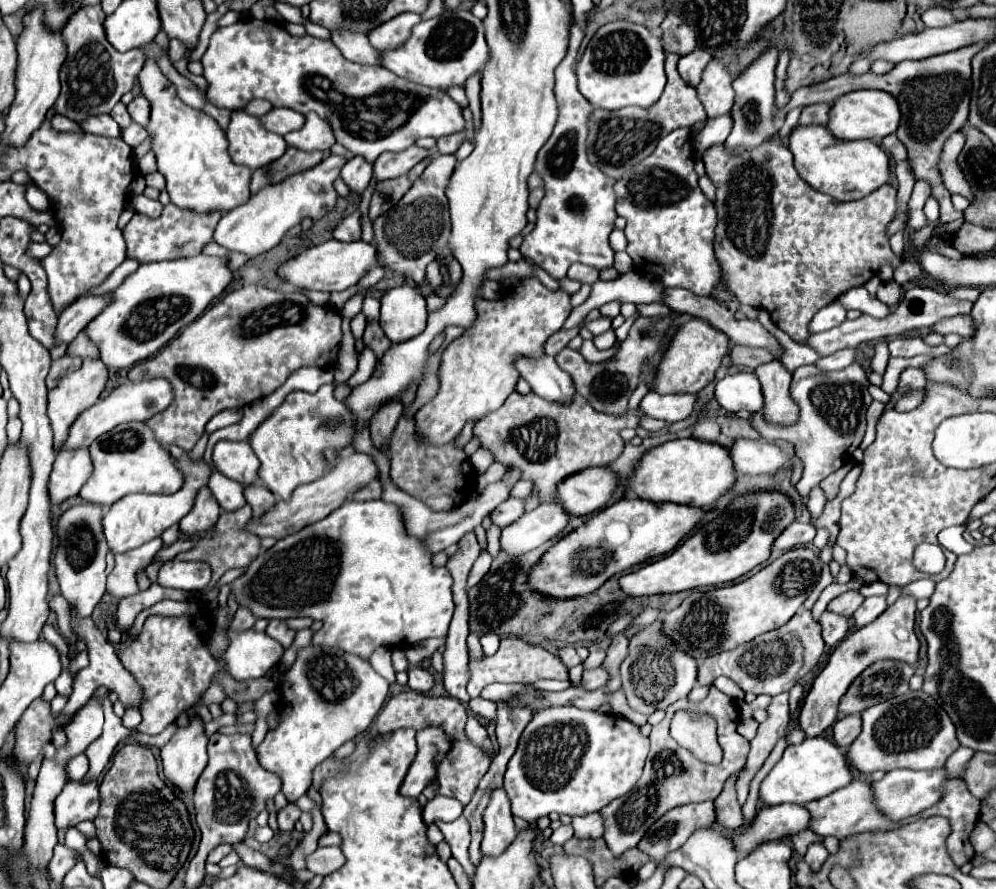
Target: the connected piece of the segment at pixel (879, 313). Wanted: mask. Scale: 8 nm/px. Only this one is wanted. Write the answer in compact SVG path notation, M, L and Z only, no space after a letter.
M865 287L849 289L849 291L845 291L843 295L839 295L837 301L839 301L843 307L847 307L847 309L859 309L861 313L873 315L873 317L877 317L877 319L889 315L889 307L887 307L885 303L881 303L879 299L871 297Z

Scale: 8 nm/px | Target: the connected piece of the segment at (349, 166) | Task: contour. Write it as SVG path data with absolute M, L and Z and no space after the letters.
M353 157L345 163L341 169L341 179L351 187L355 193L363 193L369 185L369 179L373 177L373 165L367 163L363 157Z

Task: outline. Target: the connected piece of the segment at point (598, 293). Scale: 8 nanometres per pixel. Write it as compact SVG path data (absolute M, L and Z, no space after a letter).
M639 271L619 275L613 281L599 279L597 283L593 283L587 301L571 311L563 329L579 327L591 309L599 309L609 301L639 305L639 303L663 303L663 299L665 285L659 279L653 279L651 275L641 275Z

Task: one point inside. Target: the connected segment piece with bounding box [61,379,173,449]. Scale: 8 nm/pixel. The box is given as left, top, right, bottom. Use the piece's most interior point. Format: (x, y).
(133, 401)

